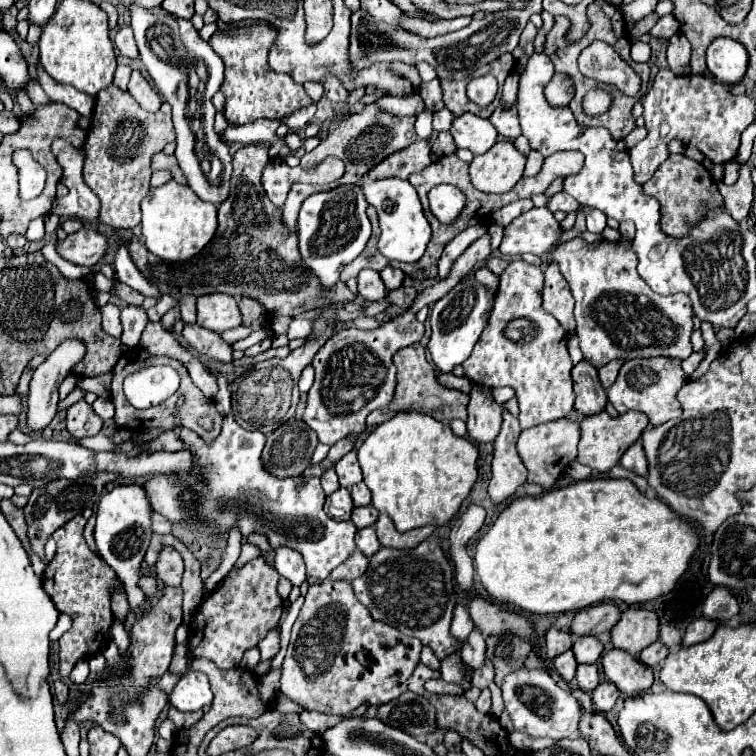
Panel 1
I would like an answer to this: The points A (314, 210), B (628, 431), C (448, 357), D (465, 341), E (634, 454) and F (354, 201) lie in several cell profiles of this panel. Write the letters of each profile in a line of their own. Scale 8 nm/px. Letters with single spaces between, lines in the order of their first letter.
A F
B
C D
E

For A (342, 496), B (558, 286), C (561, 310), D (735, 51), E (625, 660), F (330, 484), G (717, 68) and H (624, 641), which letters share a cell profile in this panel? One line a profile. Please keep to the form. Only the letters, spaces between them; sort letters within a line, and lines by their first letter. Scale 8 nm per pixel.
A
B C
D G
E
F
H

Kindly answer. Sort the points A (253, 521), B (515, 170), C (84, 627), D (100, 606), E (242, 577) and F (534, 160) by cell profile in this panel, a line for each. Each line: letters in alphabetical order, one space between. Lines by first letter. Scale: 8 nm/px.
A
B
C D
E
F

